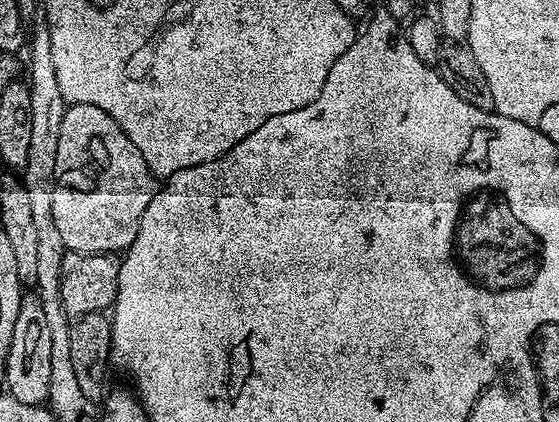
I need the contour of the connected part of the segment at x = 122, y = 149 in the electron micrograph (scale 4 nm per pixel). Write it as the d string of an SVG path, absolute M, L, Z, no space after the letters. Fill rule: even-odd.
M72 104L68 107L65 118L61 118L61 138L57 142L57 170L55 171L55 189L53 190L53 222L57 222L57 231L61 233L61 239L65 241L68 252L84 252L87 256L98 252L122 253L133 242L133 238L137 238L141 218L156 191L156 177L152 176L145 158L141 158L141 150L137 150L137 146L133 146L133 142L129 142L125 130L121 130L121 126L117 126L117 122L113 122L113 118L109 118L109 114L105 114L105 110L84 104Z

